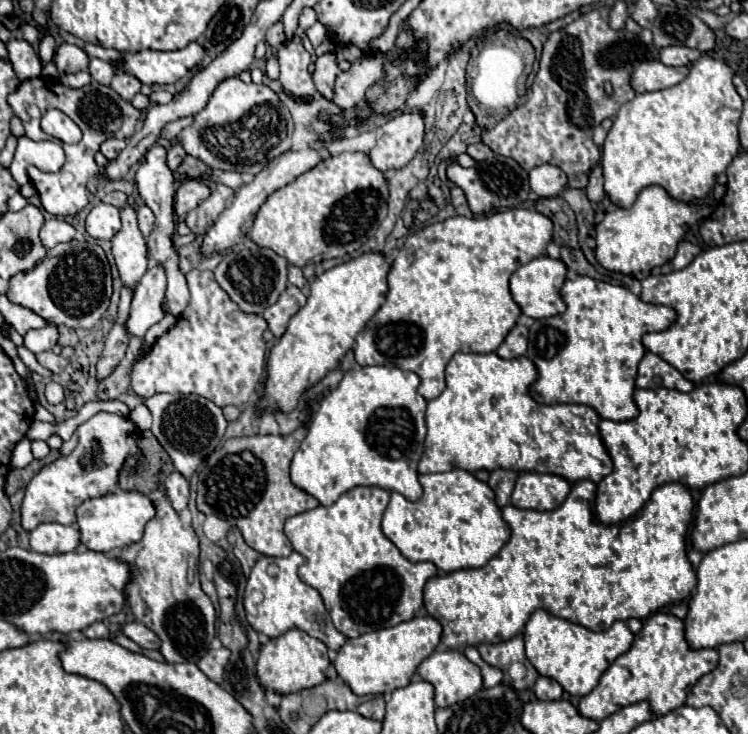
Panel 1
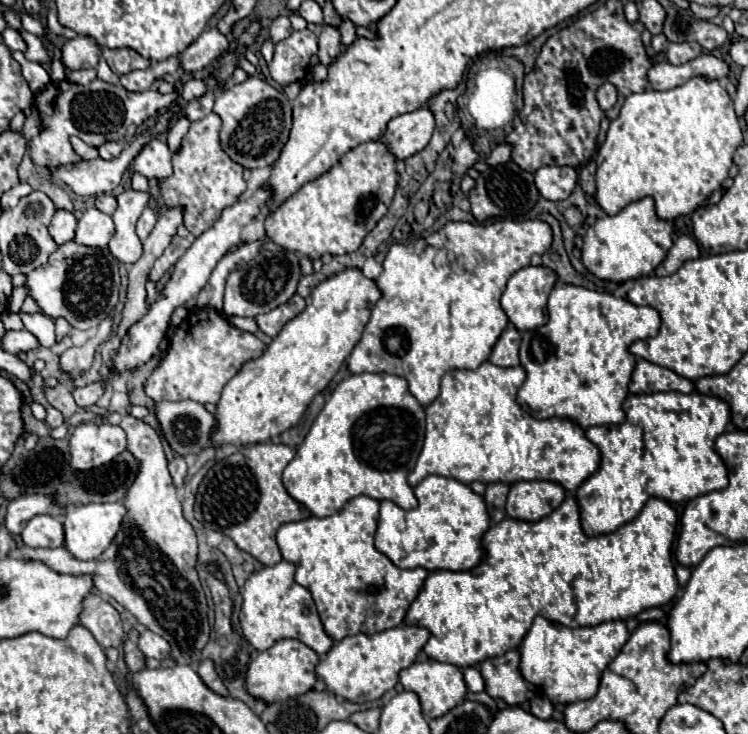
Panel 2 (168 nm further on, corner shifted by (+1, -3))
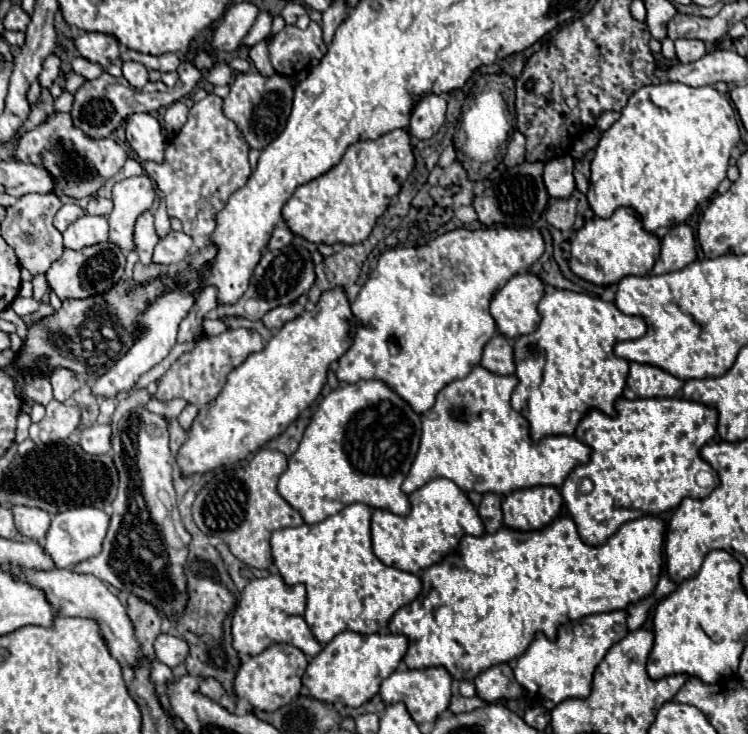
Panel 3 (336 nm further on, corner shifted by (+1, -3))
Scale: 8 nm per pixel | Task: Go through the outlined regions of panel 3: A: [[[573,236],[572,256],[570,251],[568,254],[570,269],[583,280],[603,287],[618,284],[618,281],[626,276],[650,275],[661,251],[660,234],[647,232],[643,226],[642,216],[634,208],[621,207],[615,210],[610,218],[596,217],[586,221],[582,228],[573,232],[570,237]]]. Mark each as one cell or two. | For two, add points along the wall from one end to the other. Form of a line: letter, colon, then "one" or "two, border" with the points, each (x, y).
A: one

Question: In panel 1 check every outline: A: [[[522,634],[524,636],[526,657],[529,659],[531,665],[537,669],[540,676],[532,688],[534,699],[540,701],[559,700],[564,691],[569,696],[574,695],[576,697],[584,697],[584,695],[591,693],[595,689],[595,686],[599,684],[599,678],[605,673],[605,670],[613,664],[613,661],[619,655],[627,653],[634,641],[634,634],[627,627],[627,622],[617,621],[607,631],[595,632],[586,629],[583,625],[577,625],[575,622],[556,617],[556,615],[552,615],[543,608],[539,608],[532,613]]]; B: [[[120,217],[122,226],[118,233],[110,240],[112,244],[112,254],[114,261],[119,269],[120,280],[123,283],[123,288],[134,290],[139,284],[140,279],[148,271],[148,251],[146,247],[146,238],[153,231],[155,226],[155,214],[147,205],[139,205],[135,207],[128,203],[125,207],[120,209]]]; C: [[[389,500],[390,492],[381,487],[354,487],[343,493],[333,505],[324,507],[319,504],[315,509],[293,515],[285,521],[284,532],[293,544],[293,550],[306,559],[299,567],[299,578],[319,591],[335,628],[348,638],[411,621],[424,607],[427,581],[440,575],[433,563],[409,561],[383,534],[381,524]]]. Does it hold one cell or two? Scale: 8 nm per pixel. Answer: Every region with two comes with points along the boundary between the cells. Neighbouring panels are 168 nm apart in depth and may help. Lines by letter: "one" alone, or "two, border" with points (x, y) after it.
A: two, border (539, 675), (543, 674), (554, 679), (564, 690)
B: two, border (135, 207), (137, 226), (145, 238)
C: one

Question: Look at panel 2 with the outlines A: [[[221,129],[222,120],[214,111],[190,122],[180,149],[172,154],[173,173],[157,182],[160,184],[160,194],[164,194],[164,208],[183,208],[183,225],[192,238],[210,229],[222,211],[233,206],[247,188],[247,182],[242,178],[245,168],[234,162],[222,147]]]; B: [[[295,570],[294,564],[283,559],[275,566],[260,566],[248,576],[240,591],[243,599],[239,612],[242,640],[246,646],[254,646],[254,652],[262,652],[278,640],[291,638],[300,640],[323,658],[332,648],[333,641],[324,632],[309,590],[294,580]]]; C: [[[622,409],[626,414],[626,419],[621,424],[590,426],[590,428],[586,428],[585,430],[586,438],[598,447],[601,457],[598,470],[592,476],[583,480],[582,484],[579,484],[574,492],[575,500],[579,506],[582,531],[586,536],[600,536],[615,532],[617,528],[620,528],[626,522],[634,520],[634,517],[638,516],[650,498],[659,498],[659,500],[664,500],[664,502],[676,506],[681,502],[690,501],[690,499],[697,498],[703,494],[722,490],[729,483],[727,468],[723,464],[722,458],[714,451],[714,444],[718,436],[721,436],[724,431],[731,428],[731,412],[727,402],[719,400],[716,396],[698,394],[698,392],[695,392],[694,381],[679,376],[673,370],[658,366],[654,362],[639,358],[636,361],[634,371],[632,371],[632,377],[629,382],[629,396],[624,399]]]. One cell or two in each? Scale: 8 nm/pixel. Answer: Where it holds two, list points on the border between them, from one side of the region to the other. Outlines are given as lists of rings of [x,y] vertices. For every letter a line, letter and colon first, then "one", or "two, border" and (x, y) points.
A: one
B: one
C: two, border (694, 391), (681, 393), (668, 390), (629, 394)

